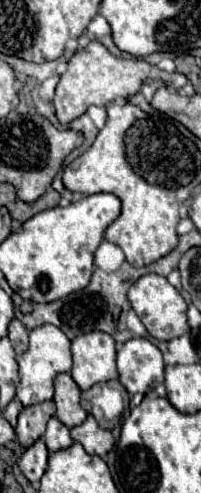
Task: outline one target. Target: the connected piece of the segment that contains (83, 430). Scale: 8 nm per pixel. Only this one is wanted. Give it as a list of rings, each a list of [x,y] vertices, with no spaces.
[[[89,416],[83,424],[71,428],[71,438],[73,438],[75,442],[79,442],[79,444],[87,450],[87,454],[101,456],[101,458],[105,458],[107,452],[109,452],[109,450],[113,448],[113,444],[115,444],[113,434],[111,434],[109,430],[99,428],[93,416]]]

